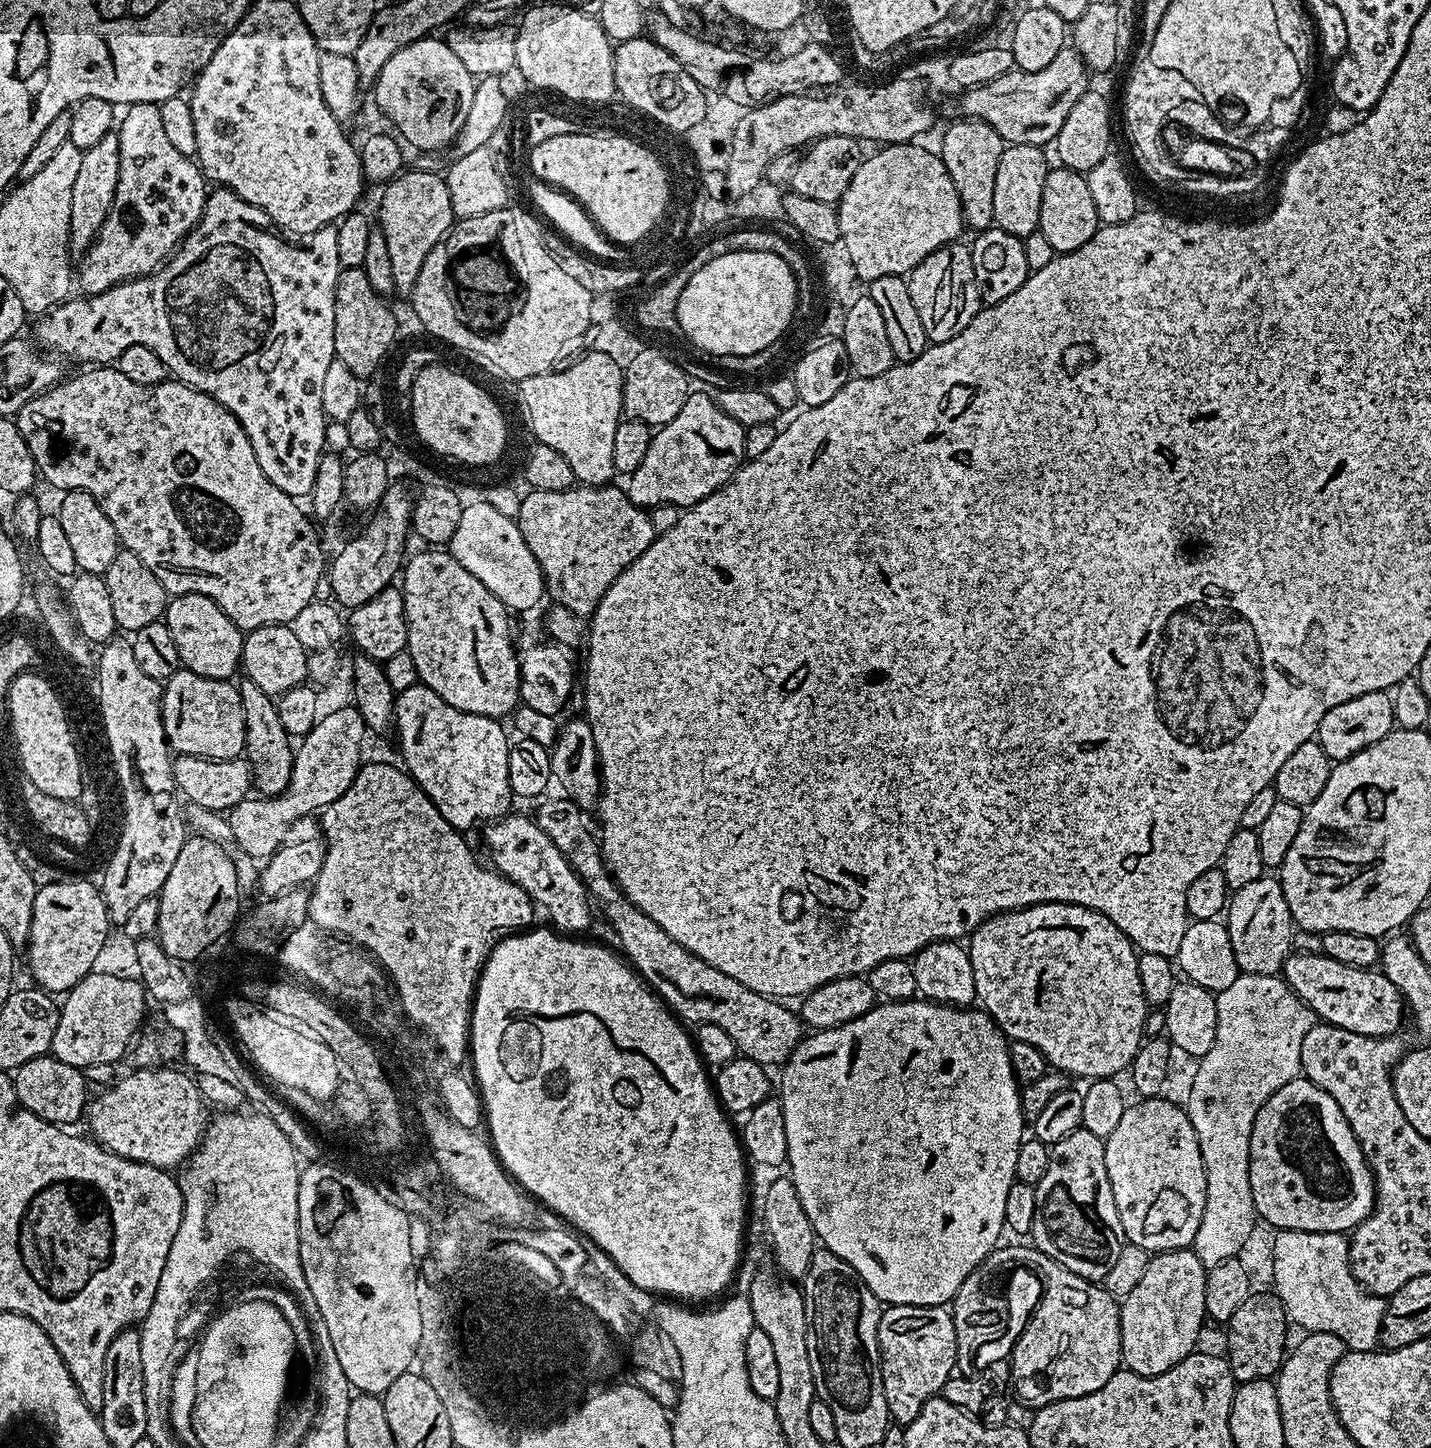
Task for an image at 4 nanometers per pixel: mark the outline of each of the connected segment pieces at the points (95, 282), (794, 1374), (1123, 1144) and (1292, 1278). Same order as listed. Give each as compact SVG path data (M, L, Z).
M136 102L125 112L128 113L125 114L124 121L121 124L119 121L118 124L120 173L114 202L94 242L88 251L79 257L78 288L81 293L89 296L102 294L124 280L137 280L140 276L148 276L155 272L179 248L184 241L184 235L196 225L204 209L206 177L193 157L174 150L173 144L166 138L166 130L162 130L162 114L159 107Z
M775 1271L760 1272L748 1284L746 1295L754 1314L756 1327L770 1338L775 1359L778 1361L778 1394L775 1398L776 1419L786 1430L791 1424L803 1425L810 1414L810 1406L816 1399L814 1374L810 1370L810 1354L806 1354L806 1314L804 1294L795 1283L780 1284L781 1277Z
M1140 1098L1135 1102L1137 1104L1129 1103L1124 1109L1121 1120L1118 1122L1118 1126L1114 1129L1114 1134L1110 1134L1104 1140L1104 1153L1106 1154L1106 1174L1110 1178L1110 1190L1114 1190L1114 1206L1118 1206L1118 1218L1122 1222L1122 1230L1124 1231L1123 1239L1129 1244L1134 1246L1142 1246L1142 1250L1146 1250L1150 1254L1158 1252L1173 1252L1179 1248L1191 1248L1194 1242L1194 1234L1198 1234L1198 1226L1202 1222L1202 1210L1206 1210L1206 1170L1204 1169L1204 1163L1202 1162L1202 1150L1198 1146L1198 1134L1194 1134L1194 1126L1190 1122L1187 1111L1183 1107L1180 1108L1176 1104L1171 1104L1170 1101L1164 1100L1165 1098Z
M1277 1231L1274 1238L1274 1295L1280 1299L1289 1321L1307 1332L1334 1334L1342 1338L1345 1349L1370 1352L1380 1344L1385 1297L1374 1296L1357 1282L1348 1261L1349 1237L1342 1232Z

